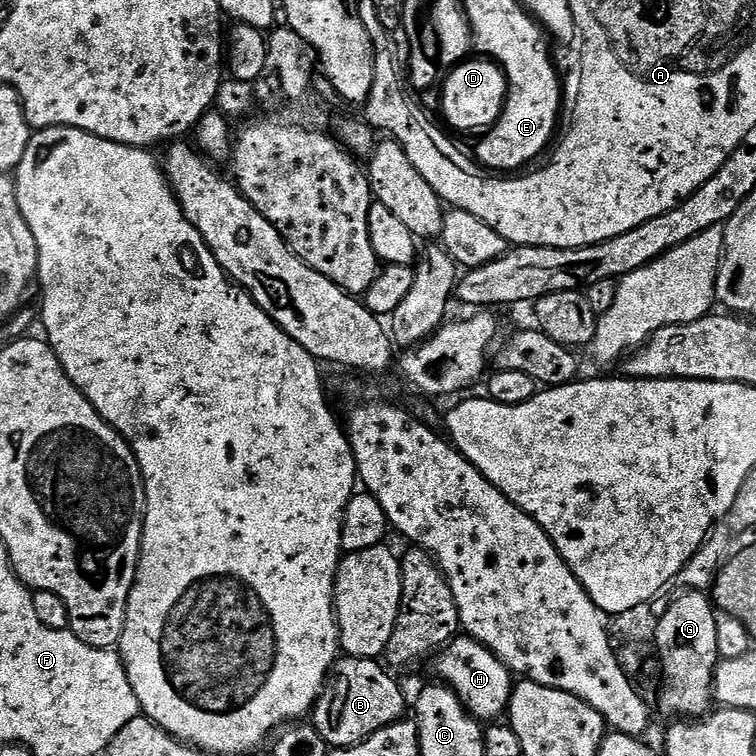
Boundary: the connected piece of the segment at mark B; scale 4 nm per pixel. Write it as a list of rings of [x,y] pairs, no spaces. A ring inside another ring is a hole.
[[[337,659],[328,673],[328,679],[324,681],[323,692],[312,707],[312,727],[318,730],[318,734],[322,734],[327,744],[337,749],[362,744],[378,730],[399,724],[409,711],[410,700],[404,697],[399,682],[391,675],[395,676],[379,659]]]

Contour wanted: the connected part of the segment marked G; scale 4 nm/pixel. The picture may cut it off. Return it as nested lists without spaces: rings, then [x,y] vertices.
[[[687,590],[679,593],[677,600],[669,603],[665,612],[659,613],[657,630],[654,637],[656,652],[660,655],[660,668],[664,671],[664,685],[660,688],[660,708],[668,718],[699,718],[707,716],[714,704],[712,677],[716,675],[716,666],[720,660],[718,654],[717,609],[711,599],[702,592]]]

